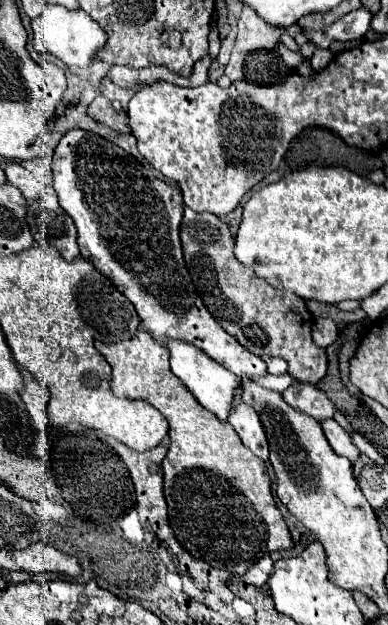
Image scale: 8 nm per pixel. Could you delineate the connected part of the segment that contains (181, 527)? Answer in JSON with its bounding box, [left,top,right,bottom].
[96,330,294,574]

